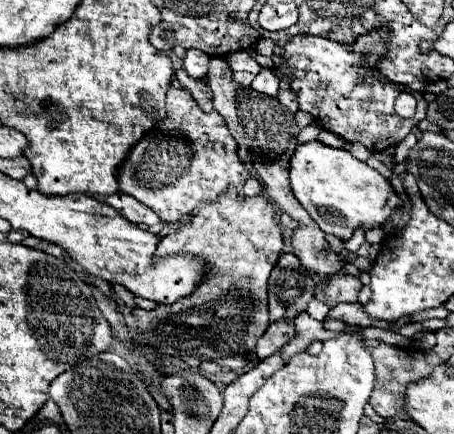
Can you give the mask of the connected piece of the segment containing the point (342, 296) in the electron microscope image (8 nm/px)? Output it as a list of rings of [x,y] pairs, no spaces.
[[[350,274],[346,276],[334,276],[326,288],[316,288],[316,298],[330,308],[334,308],[340,302],[356,302],[358,292],[362,288],[362,282]]]

